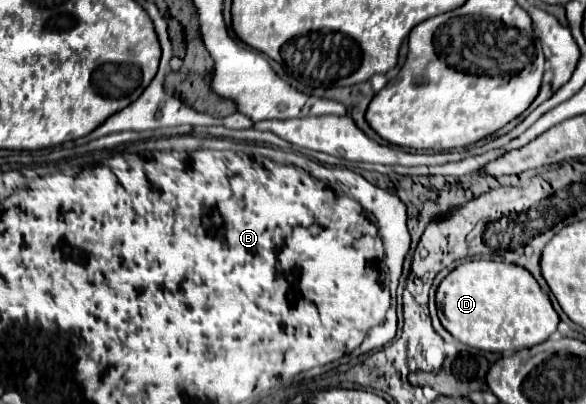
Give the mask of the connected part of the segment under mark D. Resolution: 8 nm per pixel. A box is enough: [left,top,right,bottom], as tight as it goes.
[436,261,560,351]

